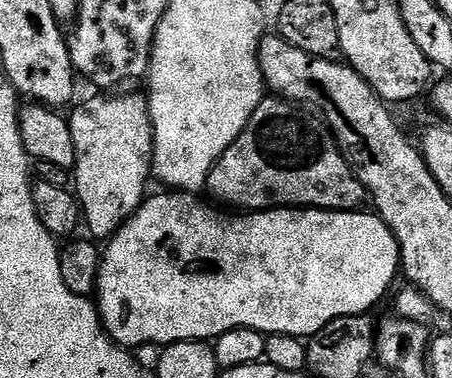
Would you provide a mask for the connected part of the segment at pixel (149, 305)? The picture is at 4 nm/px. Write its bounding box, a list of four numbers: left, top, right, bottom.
[95,191,401,347]

